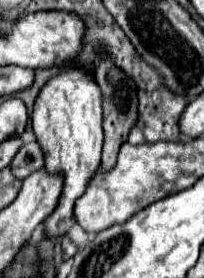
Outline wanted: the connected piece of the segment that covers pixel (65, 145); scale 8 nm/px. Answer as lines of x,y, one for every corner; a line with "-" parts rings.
67,67
41,89
31,115
33,133
45,155
45,171
61,173
65,183
55,211
43,221
43,235
47,239
61,237
59,223
73,217
73,205
85,193
89,181
95,177
101,163
103,127
101,127
101,91
91,75
83,69

